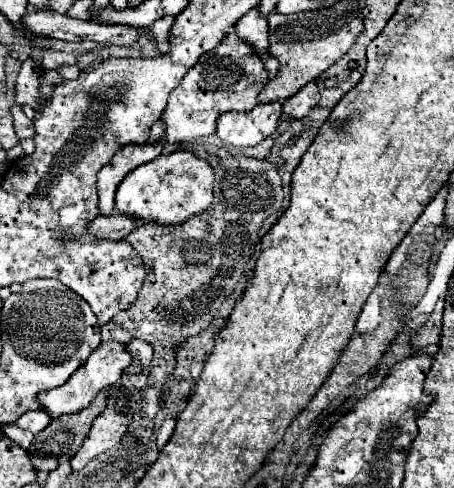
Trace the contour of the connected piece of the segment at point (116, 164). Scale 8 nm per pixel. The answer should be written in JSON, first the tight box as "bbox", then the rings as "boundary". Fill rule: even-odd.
{"bbox":[97,138,165,216],"boundary":[[[161,138],[155,144],[129,144],[123,146],[109,164],[105,164],[97,174],[97,190],[99,190],[99,214],[111,216],[115,214],[115,190],[121,180],[141,164],[155,160],[165,148],[165,140]]]}

